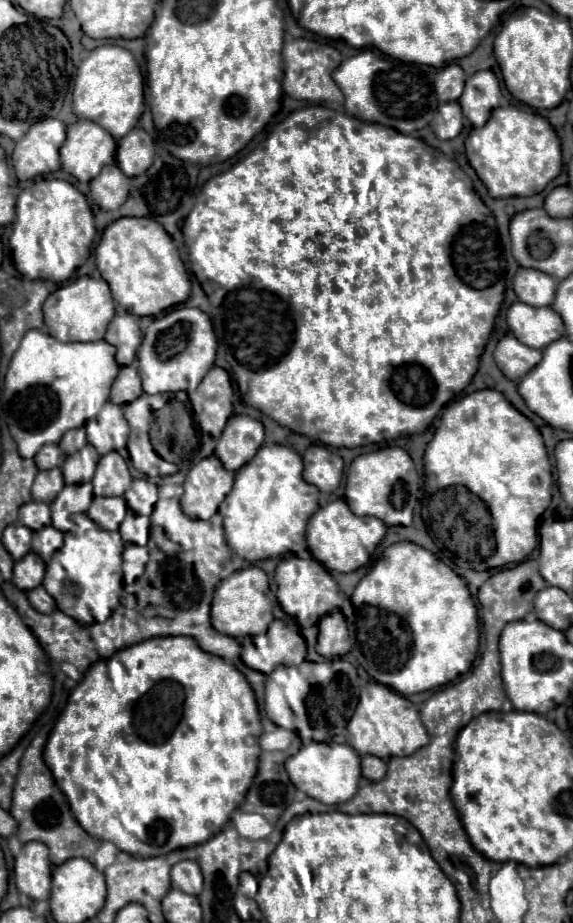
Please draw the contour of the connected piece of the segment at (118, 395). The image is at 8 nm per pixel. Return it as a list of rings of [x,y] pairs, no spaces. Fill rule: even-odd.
[[[122,367],[116,381],[112,383],[112,393],[110,401],[116,405],[130,403],[142,395],[142,385],[140,385],[140,375],[136,367]]]

